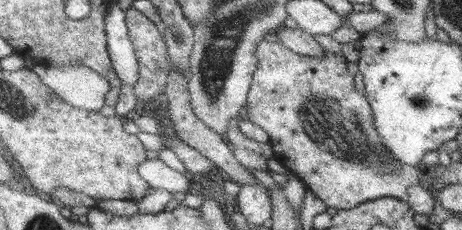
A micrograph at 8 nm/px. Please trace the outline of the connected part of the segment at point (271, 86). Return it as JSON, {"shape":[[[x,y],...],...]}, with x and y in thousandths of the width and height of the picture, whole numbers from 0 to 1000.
{"shape":[[[569,174],[558,204],[558,304],[552,313],[552,339],[545,357],[545,387],[539,404],[537,470],[539,491],[537,517],[550,539],[565,548],[587,596],[587,635],[597,661],[600,700],[608,704],[617,730],[626,735],[632,752],[645,765],[658,800],[697,870],[706,896],[716,896],[725,909],[751,909],[760,913],[773,904],[773,896],[784,891],[790,878],[816,870],[820,861],[859,861],[872,870],[881,883],[885,870],[885,809],[903,809],[903,800],[926,800],[924,774],[916,761],[905,726],[894,717],[881,717],[872,709],[833,639],[820,570],[812,561],[812,504],[805,465],[801,461],[801,435],[792,413],[781,413],[781,400],[773,396],[768,383],[768,348],[764,348],[764,326],[751,304],[751,261],[747,243],[729,252],[721,235],[710,235],[699,257],[665,248],[662,239],[643,235],[643,226],[630,222],[628,209],[615,200],[606,183],[578,183]]]}

